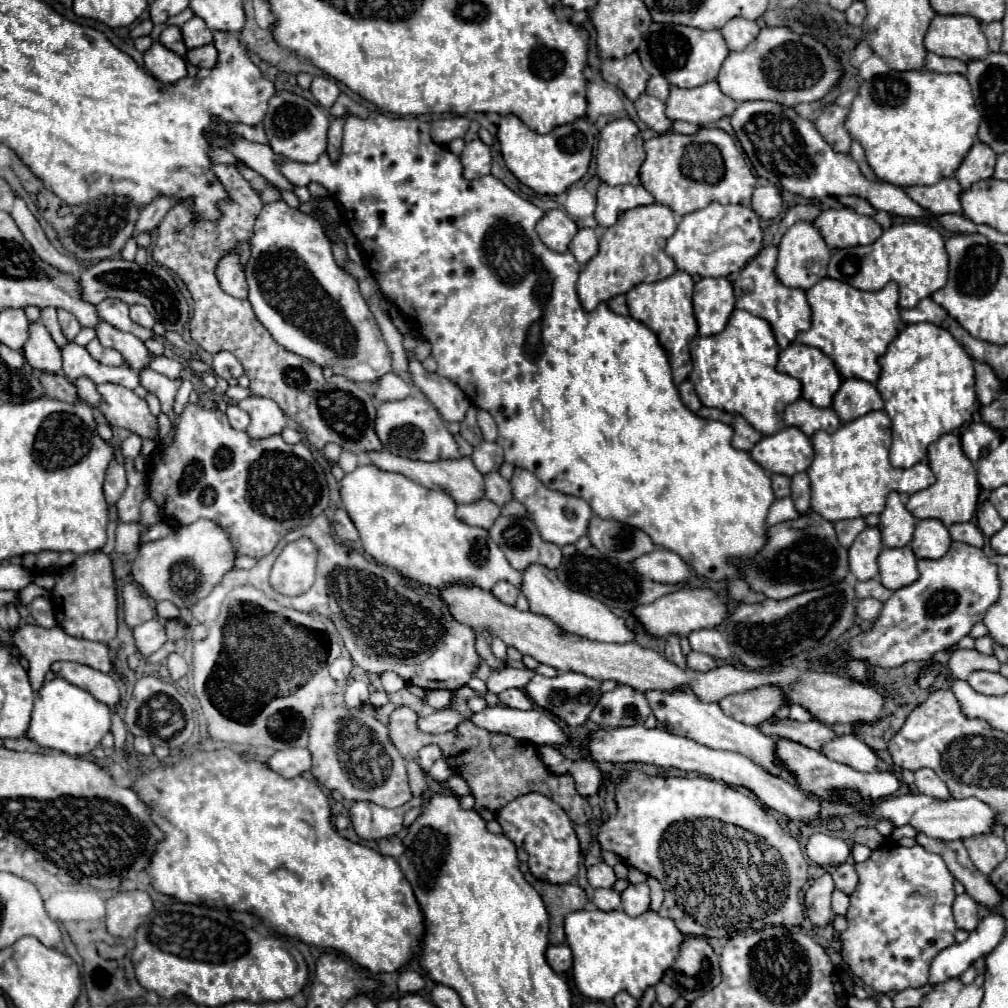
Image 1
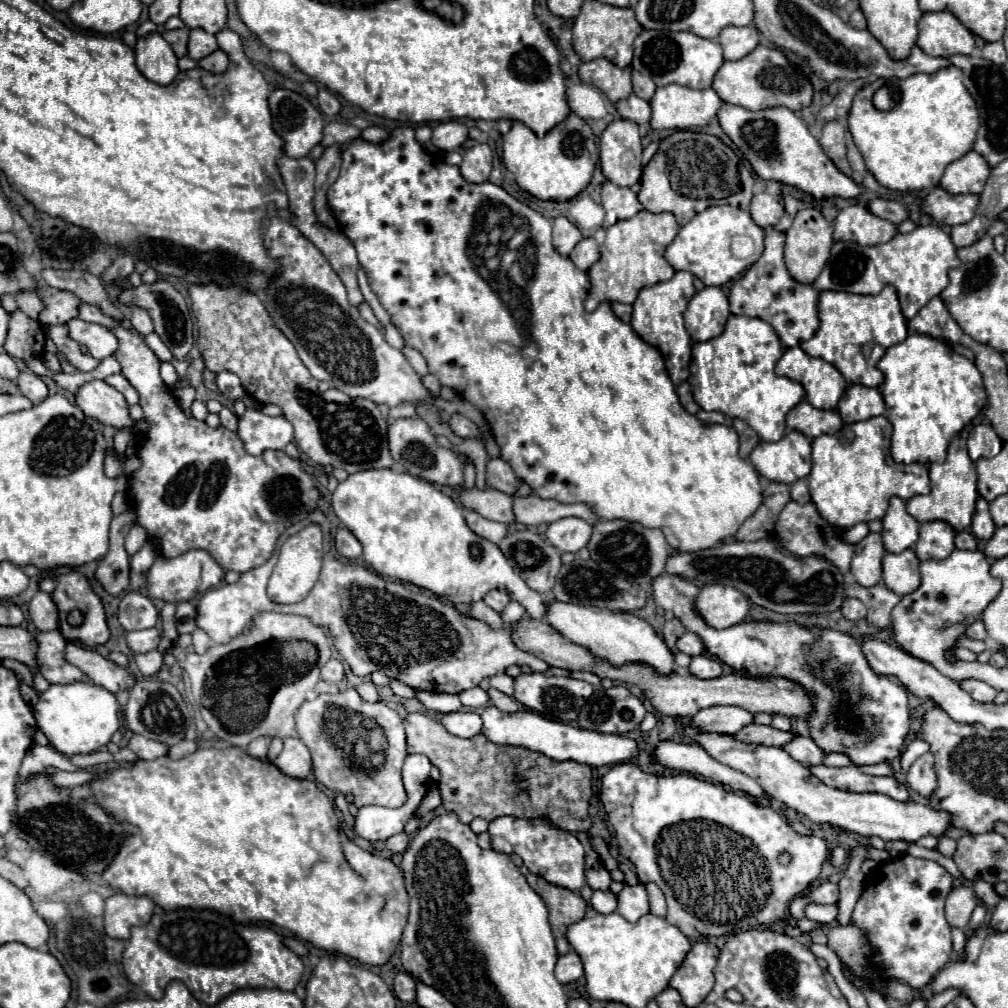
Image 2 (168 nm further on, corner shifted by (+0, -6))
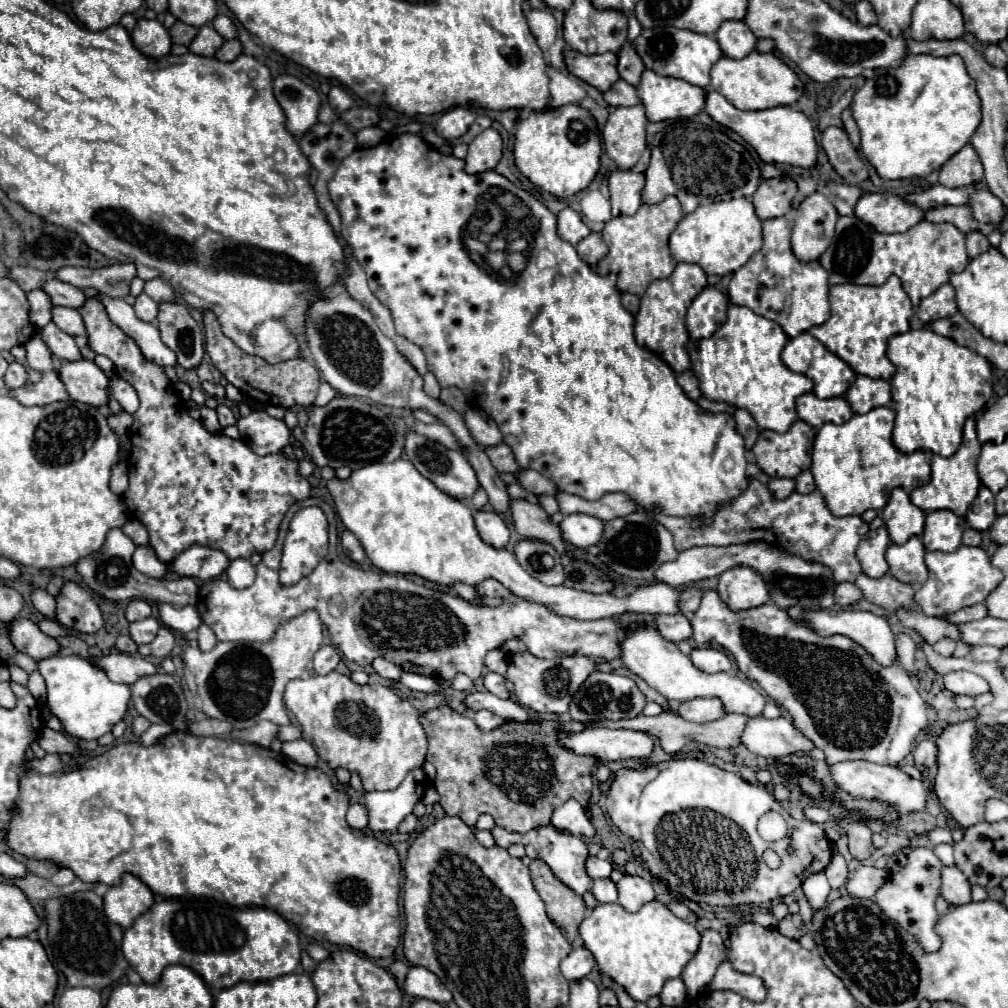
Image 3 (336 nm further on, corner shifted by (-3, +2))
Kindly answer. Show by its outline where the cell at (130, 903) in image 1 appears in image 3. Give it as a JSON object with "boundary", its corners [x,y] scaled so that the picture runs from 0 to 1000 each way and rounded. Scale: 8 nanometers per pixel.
{"boundary":[[[124,867],[118,879],[110,879],[102,891],[104,909],[118,917],[120,921],[128,921],[136,909],[146,905],[154,895],[152,885],[142,877],[136,869]]]}

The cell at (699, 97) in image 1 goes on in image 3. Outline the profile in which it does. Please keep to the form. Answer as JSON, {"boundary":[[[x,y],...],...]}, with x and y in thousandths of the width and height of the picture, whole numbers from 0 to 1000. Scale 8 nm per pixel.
{"boundary":[[[646,69],[638,71],[632,93],[640,105],[644,121],[688,117],[699,107],[699,87],[688,85],[680,79],[654,75]]]}

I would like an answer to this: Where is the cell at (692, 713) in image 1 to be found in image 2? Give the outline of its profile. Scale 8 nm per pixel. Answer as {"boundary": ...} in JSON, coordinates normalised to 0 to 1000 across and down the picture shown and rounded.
{"boundary":[[[690,720],[683,722],[681,728],[692,734],[694,740],[706,752],[748,772],[768,794],[798,808],[810,817],[823,817],[827,821],[847,825],[853,829],[871,829],[875,833],[897,833],[897,835],[909,835],[919,827],[935,829],[942,819],[940,806],[929,806],[923,800],[915,800],[909,796],[891,796],[877,788],[849,788],[849,786],[823,782],[817,776],[813,776],[800,760],[786,754],[786,750],[782,750],[776,742],[730,738],[730,734],[726,734],[726,730],[722,728],[694,726]]]}

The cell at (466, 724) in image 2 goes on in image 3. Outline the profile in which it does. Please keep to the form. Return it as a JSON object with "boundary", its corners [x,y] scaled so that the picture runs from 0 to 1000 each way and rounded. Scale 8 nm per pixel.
{"boundary":[[[471,708],[471,710],[469,710],[469,714],[471,714],[473,722],[475,722],[475,724],[479,724],[479,726],[485,726],[485,724],[489,724],[491,720],[499,718],[499,714],[497,714],[497,712],[493,712],[491,708]]]}

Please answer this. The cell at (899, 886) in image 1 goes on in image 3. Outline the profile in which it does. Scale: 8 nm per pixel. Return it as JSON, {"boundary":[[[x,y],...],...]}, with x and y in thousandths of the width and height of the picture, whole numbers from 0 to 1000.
{"boundary":[[[908,841],[900,849],[900,857],[892,861],[890,865],[884,865],[878,877],[870,883],[866,889],[868,897],[886,913],[890,915],[896,923],[900,923],[908,933],[912,933],[914,940],[918,944],[930,944],[934,940],[934,933],[928,925],[928,917],[932,913],[928,893],[932,891],[932,877],[934,877],[934,863],[936,855],[928,849],[926,843],[922,841]]]}

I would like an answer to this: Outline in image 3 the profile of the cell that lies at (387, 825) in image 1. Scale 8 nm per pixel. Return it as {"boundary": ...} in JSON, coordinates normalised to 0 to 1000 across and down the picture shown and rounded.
{"boundary":[[[410,762],[398,780],[388,786],[368,786],[368,815],[370,825],[390,825],[408,808],[410,800],[420,792],[422,786],[422,766],[420,762]]]}

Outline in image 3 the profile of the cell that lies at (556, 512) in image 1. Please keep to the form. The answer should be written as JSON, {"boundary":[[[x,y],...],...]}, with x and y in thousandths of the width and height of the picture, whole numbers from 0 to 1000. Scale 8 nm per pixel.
{"boundary":[[[566,510],[559,514],[555,526],[559,536],[563,536],[564,540],[572,544],[582,544],[594,538],[598,530],[598,518],[584,510]]]}

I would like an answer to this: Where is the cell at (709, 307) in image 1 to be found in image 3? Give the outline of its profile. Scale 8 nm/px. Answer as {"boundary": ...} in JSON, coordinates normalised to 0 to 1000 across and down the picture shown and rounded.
{"boundary":[[[709,284],[697,286],[682,308],[682,327],[688,337],[703,335],[721,315],[721,296]]]}

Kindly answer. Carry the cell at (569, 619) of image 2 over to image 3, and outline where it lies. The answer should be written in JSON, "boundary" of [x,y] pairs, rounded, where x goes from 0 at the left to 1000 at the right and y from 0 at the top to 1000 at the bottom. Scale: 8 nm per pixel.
{"boundary":[[[640,617],[618,619],[618,625],[620,625],[620,633],[616,635],[614,641],[616,641],[616,655],[620,663],[624,663],[634,673],[638,673],[644,679],[644,683],[652,685],[662,694],[680,696],[693,690],[711,690],[721,702],[721,706],[731,706],[741,710],[753,710],[757,706],[761,694],[745,679],[717,667],[713,669],[695,667],[693,663],[688,661],[684,651],[676,649],[670,637],[658,635],[658,631],[654,631],[654,627],[650,627],[650,623],[642,621]]]}

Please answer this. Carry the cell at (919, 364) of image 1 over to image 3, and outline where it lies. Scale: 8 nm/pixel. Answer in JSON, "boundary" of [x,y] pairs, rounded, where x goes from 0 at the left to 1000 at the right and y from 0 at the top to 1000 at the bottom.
{"boundary":[[[918,325],[902,327],[898,331],[888,331],[880,343],[880,355],[890,365],[888,373],[884,375],[884,401],[882,401],[882,405],[888,409],[886,440],[898,450],[904,450],[908,446],[924,446],[932,452],[947,450],[953,440],[957,417],[969,411],[973,405],[977,405],[977,401],[983,395],[985,371],[981,359],[969,349],[963,349],[961,345],[947,341],[943,335],[932,333]]]}

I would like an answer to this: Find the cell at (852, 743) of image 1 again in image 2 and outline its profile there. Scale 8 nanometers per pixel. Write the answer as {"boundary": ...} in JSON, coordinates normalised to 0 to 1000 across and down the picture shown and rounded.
{"boundary":[[[790,730],[788,734],[784,734],[782,738],[776,740],[788,754],[792,754],[798,760],[810,760],[815,756],[817,746],[813,746],[813,742],[810,742],[810,738],[804,732],[796,732]]]}

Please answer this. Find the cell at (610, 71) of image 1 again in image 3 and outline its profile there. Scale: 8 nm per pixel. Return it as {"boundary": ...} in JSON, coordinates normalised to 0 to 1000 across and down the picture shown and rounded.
{"boundary":[[[570,50],[561,52],[561,62],[566,73],[580,79],[582,83],[590,85],[596,91],[602,91],[612,79],[612,54],[600,52],[600,54],[574,54]]]}

